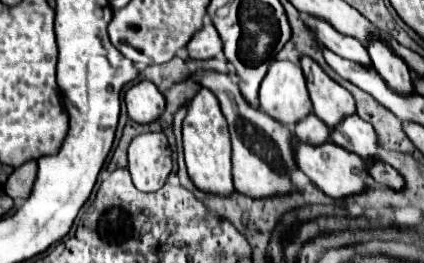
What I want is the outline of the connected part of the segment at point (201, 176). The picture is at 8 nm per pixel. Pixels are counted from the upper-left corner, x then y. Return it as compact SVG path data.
M202 88L190 102L190 108L182 126L182 134L184 134L184 156L186 156L188 174L192 182L198 186L198 190L204 190L210 194L236 192L232 184L232 164L230 164L232 148L230 148L228 124L220 110L218 98L210 90Z

